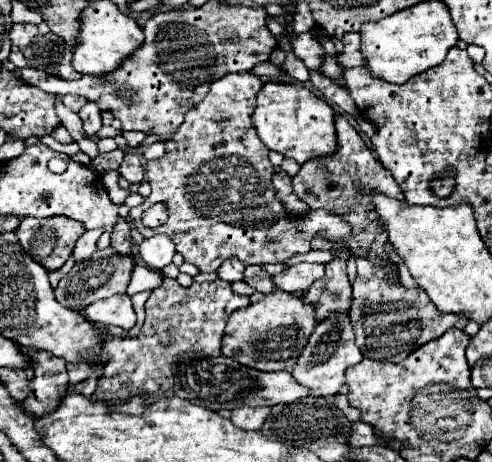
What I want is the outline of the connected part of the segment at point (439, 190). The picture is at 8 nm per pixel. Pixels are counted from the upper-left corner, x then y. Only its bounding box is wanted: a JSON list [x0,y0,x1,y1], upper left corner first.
[431,173,455,199]

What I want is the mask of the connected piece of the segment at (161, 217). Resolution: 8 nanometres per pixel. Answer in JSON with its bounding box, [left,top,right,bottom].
[143,203,167,229]

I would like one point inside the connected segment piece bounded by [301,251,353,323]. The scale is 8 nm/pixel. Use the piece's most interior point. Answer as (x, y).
(332, 294)

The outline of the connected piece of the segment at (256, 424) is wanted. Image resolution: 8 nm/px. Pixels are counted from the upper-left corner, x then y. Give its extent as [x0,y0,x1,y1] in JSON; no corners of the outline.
[231,405,269,429]

